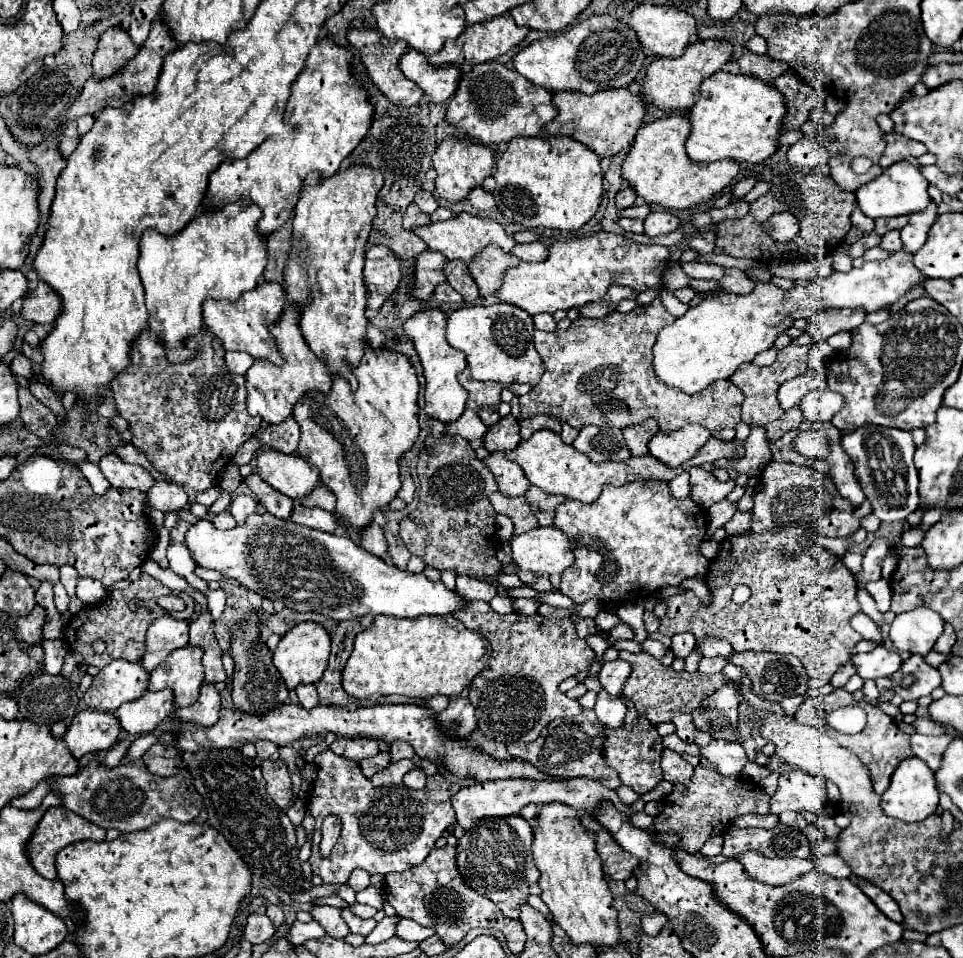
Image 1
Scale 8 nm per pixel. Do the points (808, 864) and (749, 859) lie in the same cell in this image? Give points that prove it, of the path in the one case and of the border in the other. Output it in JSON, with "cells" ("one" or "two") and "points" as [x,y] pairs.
{"cells":"one","points":[[778,875]]}

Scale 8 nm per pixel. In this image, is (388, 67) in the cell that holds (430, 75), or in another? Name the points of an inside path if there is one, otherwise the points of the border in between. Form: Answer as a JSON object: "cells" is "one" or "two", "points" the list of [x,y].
{"cells":"two","points":[[409,47],[409,50],[400,58],[399,67],[400,70],[404,73],[404,76],[406,76],[408,80],[415,82],[424,91],[424,95]]}

